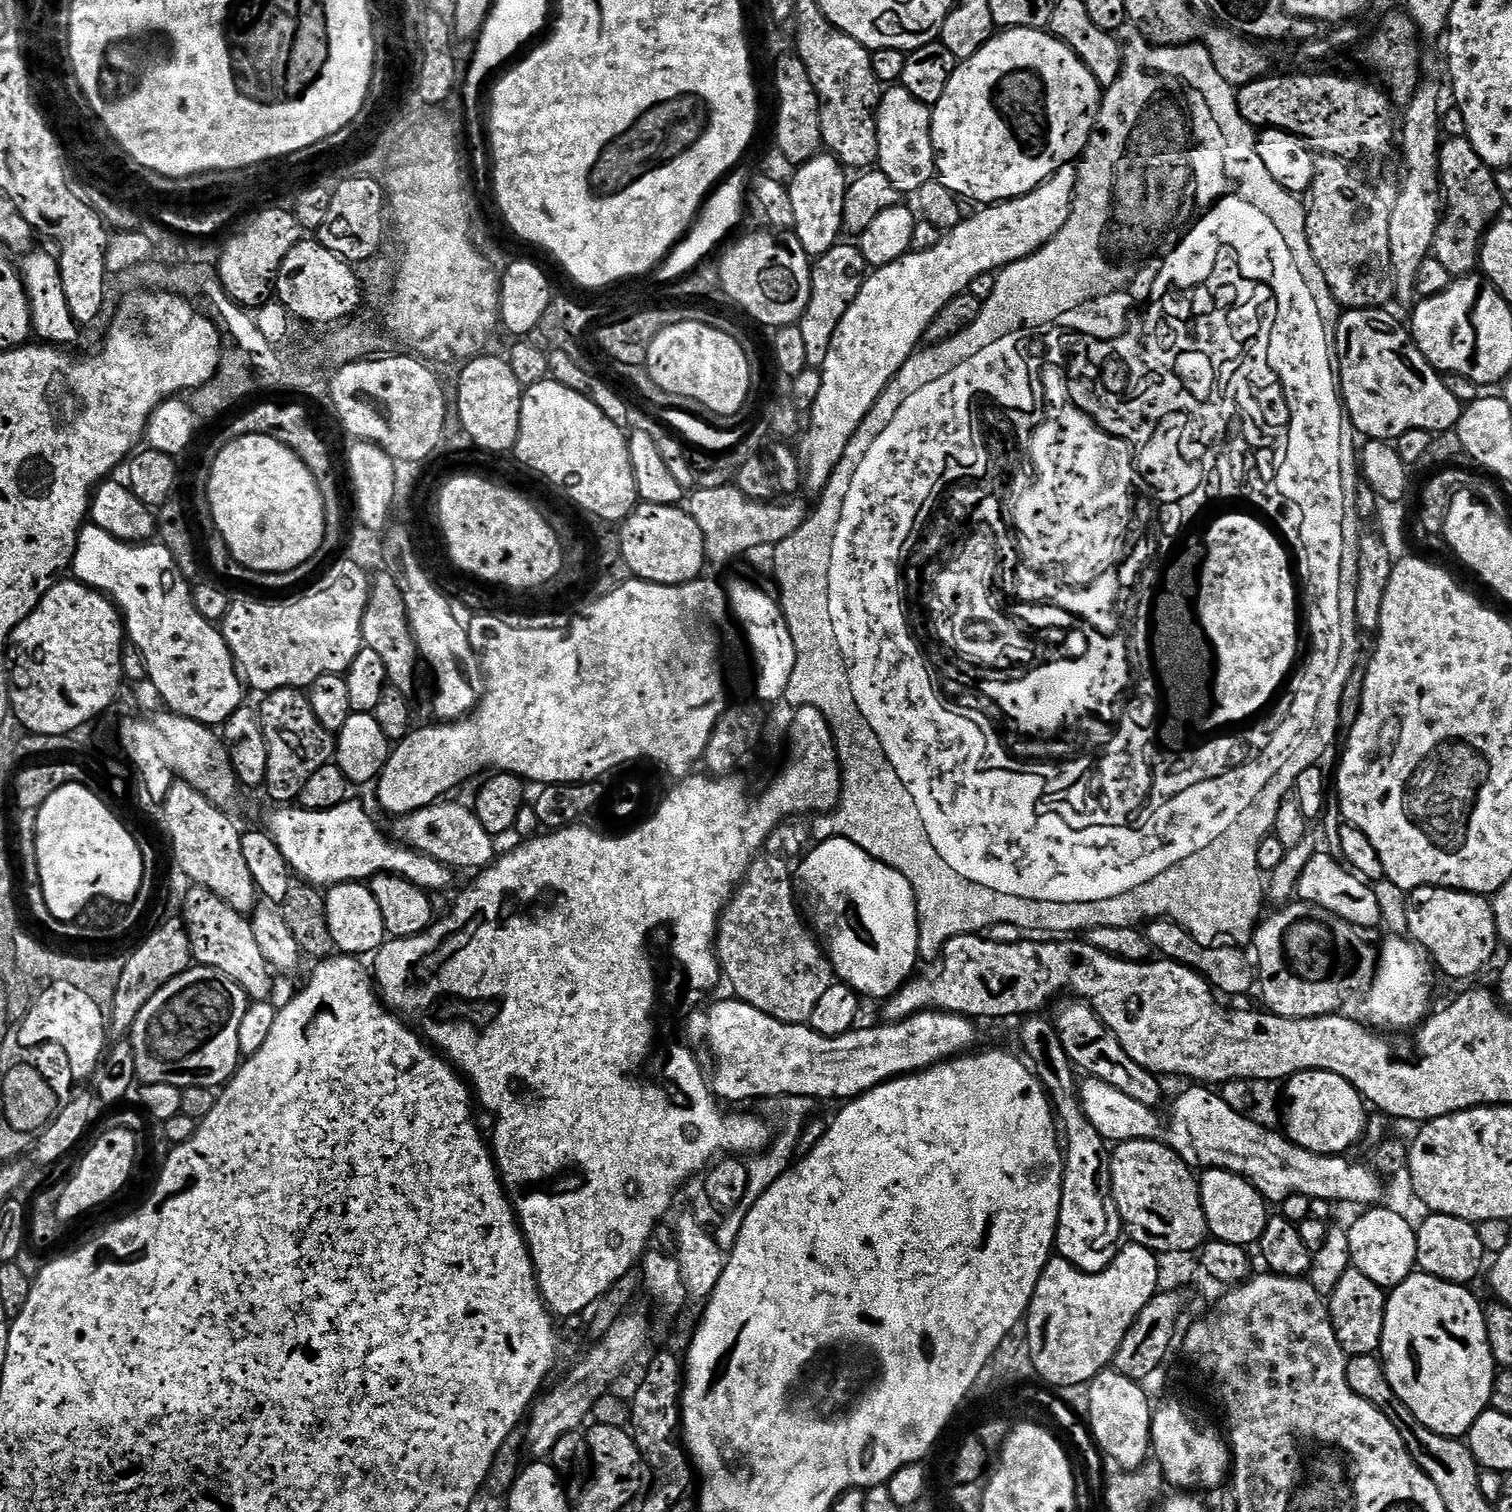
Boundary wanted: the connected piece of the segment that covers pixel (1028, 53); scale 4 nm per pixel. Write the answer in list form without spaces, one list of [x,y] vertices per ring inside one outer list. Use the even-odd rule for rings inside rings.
[[[1010,28],[993,35],[969,60],[957,63],[950,82],[946,82],[946,90],[942,98],[932,108],[932,141],[936,151],[936,170],[938,179],[949,188],[953,195],[970,199],[980,206],[998,204],[1001,200],[1013,200],[1032,192],[1042,182],[1046,182],[1062,166],[1073,163],[1083,153],[1084,147],[1096,124],[1096,115],[1100,112],[1102,85],[1086,70],[1086,66],[1057,36],[1039,28]]]

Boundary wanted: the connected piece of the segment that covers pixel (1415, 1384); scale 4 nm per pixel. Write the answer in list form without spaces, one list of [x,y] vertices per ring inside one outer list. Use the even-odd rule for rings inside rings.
[[[1413,1274],[1407,1276],[1397,1288],[1391,1289],[1390,1295],[1387,1297],[1384,1305],[1384,1329],[1382,1330],[1382,1342],[1378,1353],[1379,1359],[1384,1366],[1384,1373],[1390,1382],[1390,1386],[1394,1390],[1394,1394],[1398,1394],[1398,1398],[1408,1407],[1410,1414],[1414,1414],[1414,1418],[1418,1418],[1418,1422],[1422,1422],[1422,1426],[1426,1426],[1430,1430],[1434,1430],[1443,1436],[1455,1436],[1457,1438],[1467,1437],[1468,1431],[1474,1426],[1474,1422],[1479,1416],[1491,1405],[1492,1391],[1494,1390],[1494,1378],[1498,1371],[1492,1351],[1490,1350],[1490,1342],[1486,1334],[1486,1322],[1484,1321],[1484,1308],[1474,1297],[1468,1293],[1469,1289],[1462,1284],[1451,1284],[1445,1280],[1439,1280],[1433,1276],[1423,1274]]]

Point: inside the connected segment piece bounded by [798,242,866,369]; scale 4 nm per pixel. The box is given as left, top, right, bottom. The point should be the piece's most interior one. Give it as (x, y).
(837, 276)

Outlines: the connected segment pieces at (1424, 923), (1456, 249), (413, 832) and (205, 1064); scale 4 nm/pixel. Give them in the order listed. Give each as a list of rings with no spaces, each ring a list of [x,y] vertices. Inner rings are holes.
[[[1415,888],[1407,893],[1407,899],[1407,935],[1427,953],[1439,971],[1441,968],[1452,980],[1468,980],[1491,962],[1498,937],[1489,897],[1453,888]]]
[[[1467,135],[1462,137],[1447,137],[1440,145],[1440,186],[1442,189],[1442,215],[1440,225],[1434,234],[1432,256],[1453,278],[1467,276],[1477,271],[1480,263],[1480,244],[1494,221],[1505,211],[1502,194],[1498,194],[1496,172],[1489,168],[1482,158],[1478,158],[1478,150],[1468,141]]]
[[[437,802],[425,808],[419,808],[417,812],[411,812],[408,816],[399,817],[395,821],[395,839],[409,848],[415,848],[417,852],[433,856],[436,860],[456,870],[468,867],[476,868],[475,870],[487,868],[498,855],[498,849],[492,845],[495,844],[494,838],[486,830],[486,826],[482,826],[482,822],[478,822],[475,811],[471,807],[463,808],[460,804],[444,803],[448,802]]]
[[[193,966],[178,978],[166,982],[134,1022],[130,1043],[134,1050],[136,1078],[140,1084],[166,1082],[166,1086],[178,1086],[181,1090],[190,1086],[206,1086],[216,1090],[228,1083],[242,1063],[238,1046],[238,1029],[242,1026],[242,1014],[246,1014],[250,1001],[248,995],[226,974],[213,968]]]

